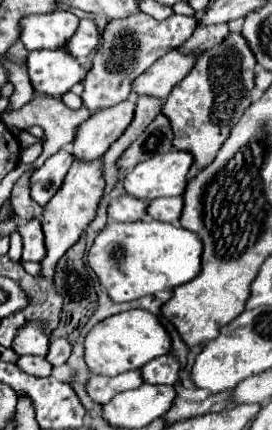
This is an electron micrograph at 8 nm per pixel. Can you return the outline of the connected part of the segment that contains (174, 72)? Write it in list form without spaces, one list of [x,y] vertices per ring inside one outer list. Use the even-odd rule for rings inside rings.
[[[172,50],[158,58],[142,76],[138,76],[138,80],[134,80],[132,92],[136,96],[154,96],[164,102],[170,90],[190,72],[194,62],[196,56],[182,56]]]

